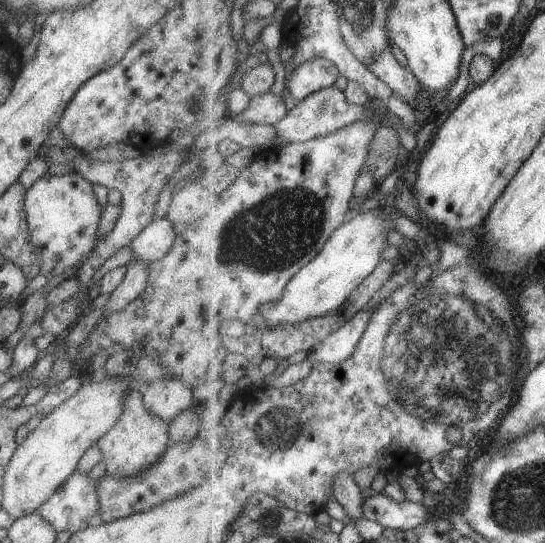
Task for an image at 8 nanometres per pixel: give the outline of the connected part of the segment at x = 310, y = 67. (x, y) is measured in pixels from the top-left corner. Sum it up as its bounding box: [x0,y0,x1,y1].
[288,57,340,102]

